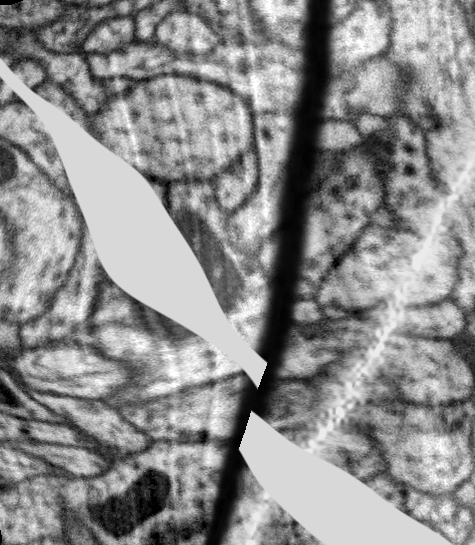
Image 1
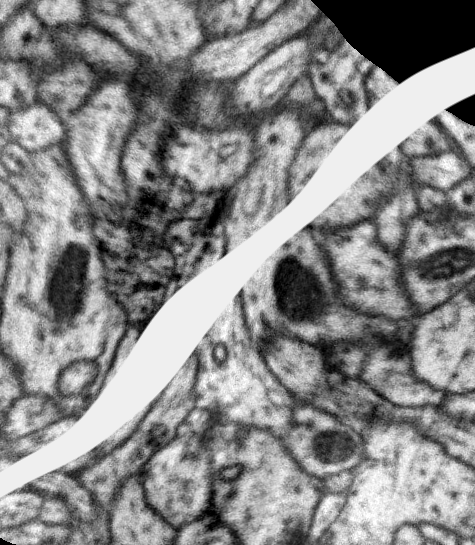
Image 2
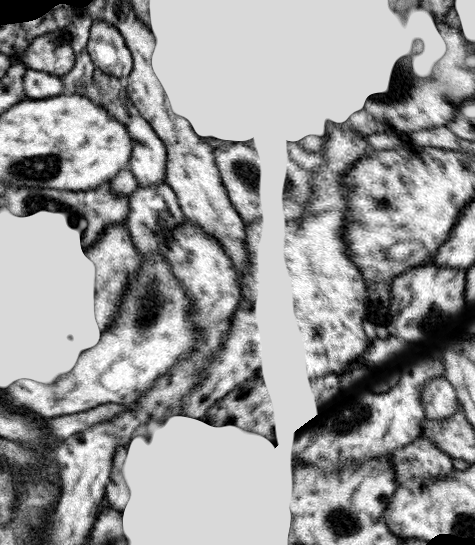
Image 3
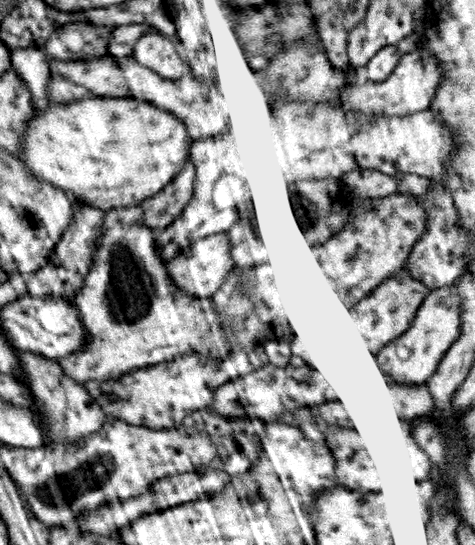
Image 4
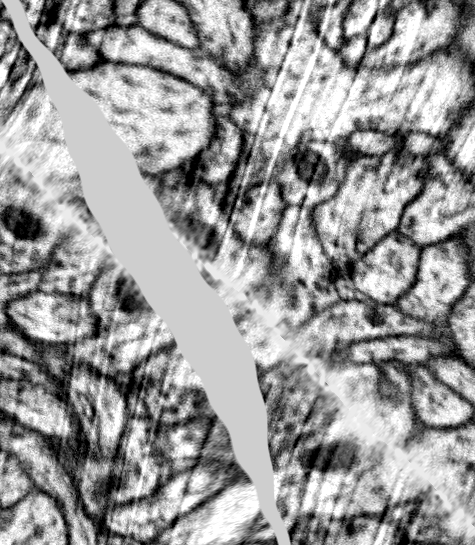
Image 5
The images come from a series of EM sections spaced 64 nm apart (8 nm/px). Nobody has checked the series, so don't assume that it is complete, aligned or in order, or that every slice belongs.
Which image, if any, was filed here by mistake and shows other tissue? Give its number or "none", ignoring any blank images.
none

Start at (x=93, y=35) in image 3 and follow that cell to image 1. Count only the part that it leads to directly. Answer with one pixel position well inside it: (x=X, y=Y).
(x=179, y=31)

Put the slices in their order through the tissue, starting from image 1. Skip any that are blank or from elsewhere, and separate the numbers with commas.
1, 4, 5, 2, 3

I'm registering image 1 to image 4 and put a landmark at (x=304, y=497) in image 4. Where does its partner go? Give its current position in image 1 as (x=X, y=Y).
(x=369, y=419)

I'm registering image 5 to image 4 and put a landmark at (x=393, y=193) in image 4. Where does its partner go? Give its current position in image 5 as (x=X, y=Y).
(x=391, y=152)

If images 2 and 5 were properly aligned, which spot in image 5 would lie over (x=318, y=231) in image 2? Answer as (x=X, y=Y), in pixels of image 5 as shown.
(x=84, y=308)

